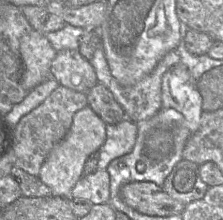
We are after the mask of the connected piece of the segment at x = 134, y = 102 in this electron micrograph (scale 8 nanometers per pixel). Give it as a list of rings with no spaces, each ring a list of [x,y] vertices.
[[[102,41],[101,46],[95,50],[93,57],[89,62],[96,72],[98,82],[103,84],[113,94],[115,100],[124,109],[127,118],[135,123],[138,123],[152,117],[160,109],[162,104],[162,77],[167,70],[169,70],[172,66],[178,64],[179,61],[180,57],[177,54],[176,50],[169,51],[158,62],[157,66],[150,74],[146,75],[132,86],[122,86],[111,74],[105,57],[104,49],[102,47]]]

